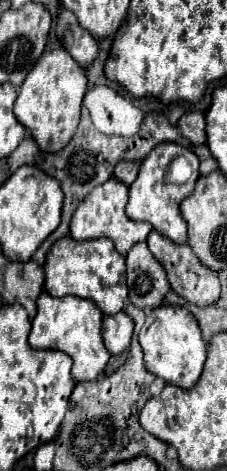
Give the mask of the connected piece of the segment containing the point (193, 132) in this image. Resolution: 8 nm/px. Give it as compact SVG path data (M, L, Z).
M188 112L180 118L178 122L180 132L194 144L206 144L206 136L204 136L204 112Z

